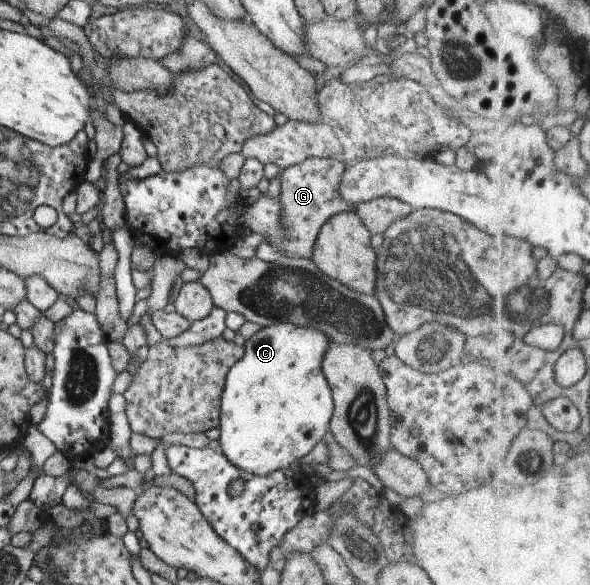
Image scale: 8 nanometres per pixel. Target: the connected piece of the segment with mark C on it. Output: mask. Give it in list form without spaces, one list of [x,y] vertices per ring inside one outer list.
[[[288,322],[262,326],[245,341],[240,360],[226,372],[217,424],[216,442],[224,458],[235,468],[248,474],[266,476],[274,470],[295,465],[322,440],[333,411],[331,390],[320,366],[328,345],[322,332]]]

